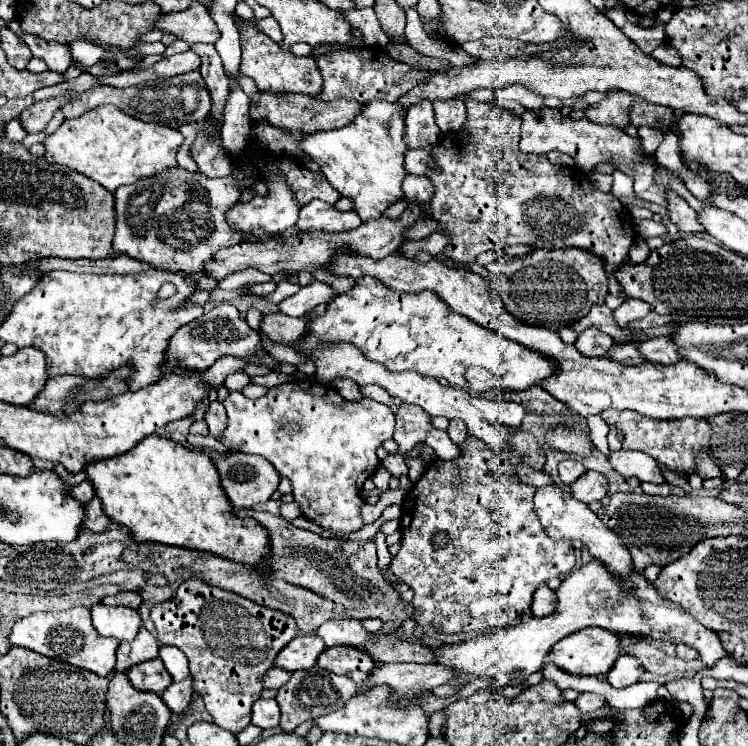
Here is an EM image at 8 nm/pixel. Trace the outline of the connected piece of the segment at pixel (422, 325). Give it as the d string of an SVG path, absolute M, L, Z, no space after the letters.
M373 277L357 279L357 285L345 293L337 295L333 301L329 301L323 315L309 322L309 335L301 343L307 349L317 347L319 343L353 343L363 351L367 359L373 359L377 363L383 363L389 371L417 371L421 375L429 377L443 377L449 381L451 387L473 391L473 393L485 393L491 389L529 389L531 385L537 385L537 381L549 377L555 373L553 361L543 357L541 353L535 353L523 345L517 345L515 341L509 341L505 337L499 337L497 333L491 333L489 329L483 329L481 325L475 325L463 315L457 315L449 311L449 307L431 291L421 293L395 293L381 285L381 281L375 281Z

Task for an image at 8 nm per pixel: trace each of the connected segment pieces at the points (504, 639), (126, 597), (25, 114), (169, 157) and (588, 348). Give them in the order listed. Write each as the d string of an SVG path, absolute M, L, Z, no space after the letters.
M593 559L561 583L561 587L557 589L557 599L557 609L549 617L529 617L515 627L499 629L491 635L481 635L459 645L453 643L433 649L435 663L453 669L457 673L459 687L475 679L491 677L493 687L489 687L489 691L503 693L503 689L511 685L513 679L527 679L531 673L535 673L557 641L583 627L603 627L617 633L643 633L651 639L685 643L699 651L701 661L707 667L713 667L721 657L727 655L713 631L705 629L701 623L689 617L689 613L679 605L665 601L637 569L633 569L627 579L615 579L601 561Z
M121 591L117 595L111 595L111 597L103 599L105 605L125 605L125 607L131 607L131 609L139 609L141 601L143 601L141 595L133 593L133 591Z
M63 95L63 97L53 97L53 99L47 99L47 101L37 101L33 103L31 107L23 109L21 115L19 115L19 121L21 121L21 127L27 131L27 133L39 133L47 127L47 123L51 121L53 113L63 107L65 103L69 103L71 99L75 97L73 95Z
M101 105L83 113L83 117L65 119L63 125L45 139L45 157L49 163L77 169L113 193L121 185L177 167L175 155L181 145L183 135L177 129L159 123L145 123L125 115L113 105Z
M595 327L585 329L577 341L575 341L575 349L579 349L579 353L587 355L587 357L603 357L607 353L607 349L613 345L613 337L601 333Z

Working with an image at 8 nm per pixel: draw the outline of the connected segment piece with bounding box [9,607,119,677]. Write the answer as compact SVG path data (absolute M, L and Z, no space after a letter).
M73 607L59 613L35 613L23 617L13 625L9 641L11 645L37 651L45 657L65 661L69 665L93 671L101 677L111 677L111 671L115 667L115 651L119 647L119 641L95 633L95 627L91 625L91 613L87 607Z

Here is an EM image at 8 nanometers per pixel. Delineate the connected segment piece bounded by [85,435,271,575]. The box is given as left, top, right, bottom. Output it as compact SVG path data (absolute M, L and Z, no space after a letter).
M149 435L129 453L93 461L85 467L95 495L103 501L107 517L129 529L137 543L155 541L173 547L207 551L217 557L243 563L269 575L265 561L269 553L269 533L255 519L239 521L231 513L231 503L223 493L215 463L203 451L189 451L173 439Z

